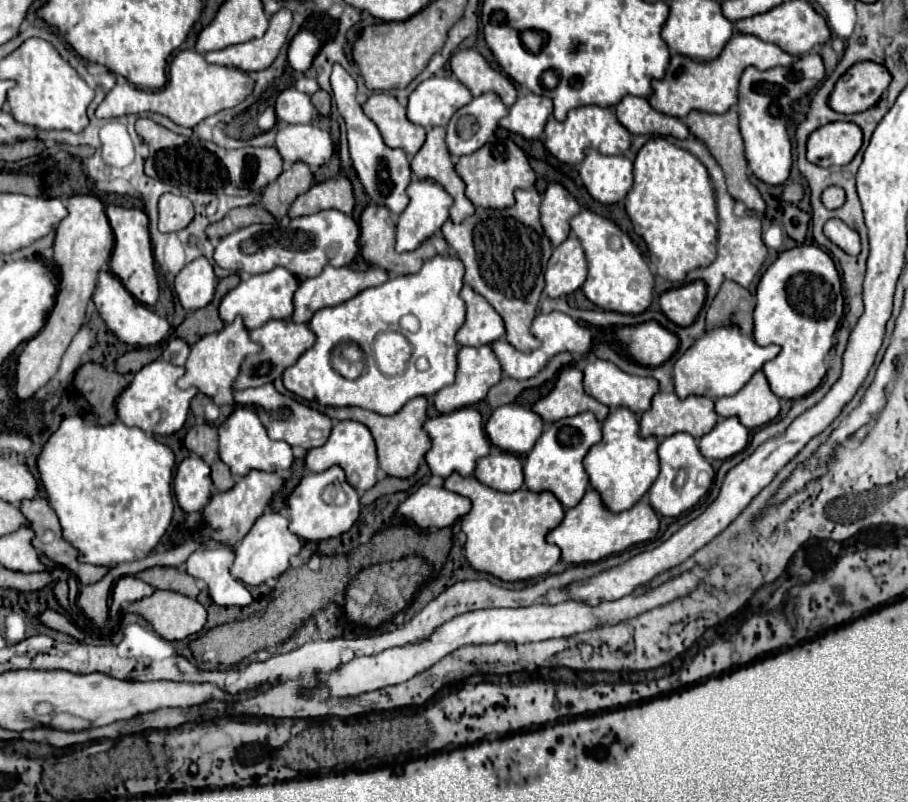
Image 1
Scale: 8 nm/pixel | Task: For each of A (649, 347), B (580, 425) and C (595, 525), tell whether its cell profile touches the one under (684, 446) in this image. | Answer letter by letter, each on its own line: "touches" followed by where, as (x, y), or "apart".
A: apart
B: apart
C: touches (651, 506)

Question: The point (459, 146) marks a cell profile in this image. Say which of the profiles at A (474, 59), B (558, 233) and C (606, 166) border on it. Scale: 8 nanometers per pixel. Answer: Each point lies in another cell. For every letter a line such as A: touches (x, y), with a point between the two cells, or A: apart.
A: touches (496, 96)
B: apart
C: apart

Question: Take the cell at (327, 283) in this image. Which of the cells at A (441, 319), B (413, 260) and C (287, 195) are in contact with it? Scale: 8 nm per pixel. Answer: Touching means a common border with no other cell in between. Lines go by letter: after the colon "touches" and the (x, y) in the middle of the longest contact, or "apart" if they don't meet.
A: touches (348, 299)
B: touches (381, 269)
C: apart

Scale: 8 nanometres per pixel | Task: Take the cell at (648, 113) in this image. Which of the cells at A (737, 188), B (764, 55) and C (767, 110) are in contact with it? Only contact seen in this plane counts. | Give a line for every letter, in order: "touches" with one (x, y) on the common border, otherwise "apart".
A: touches (686, 126)
B: touches (660, 111)
C: apart

